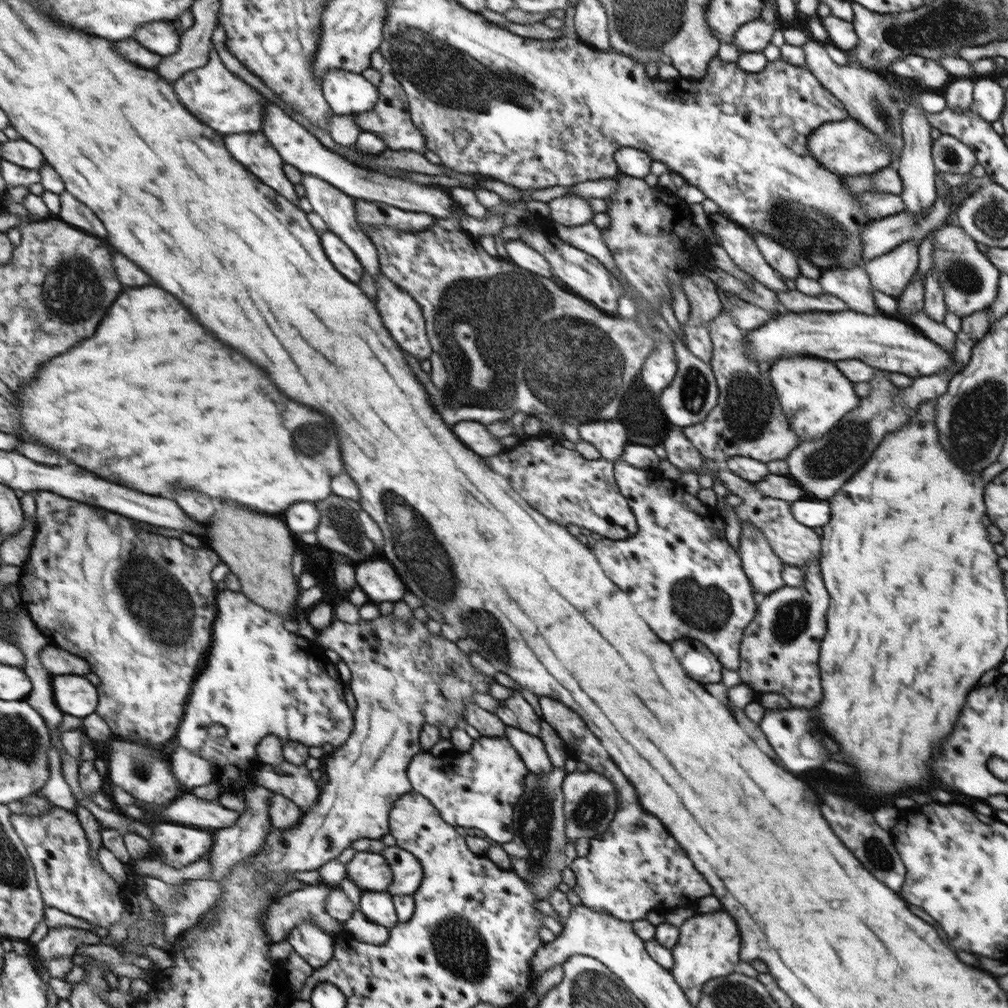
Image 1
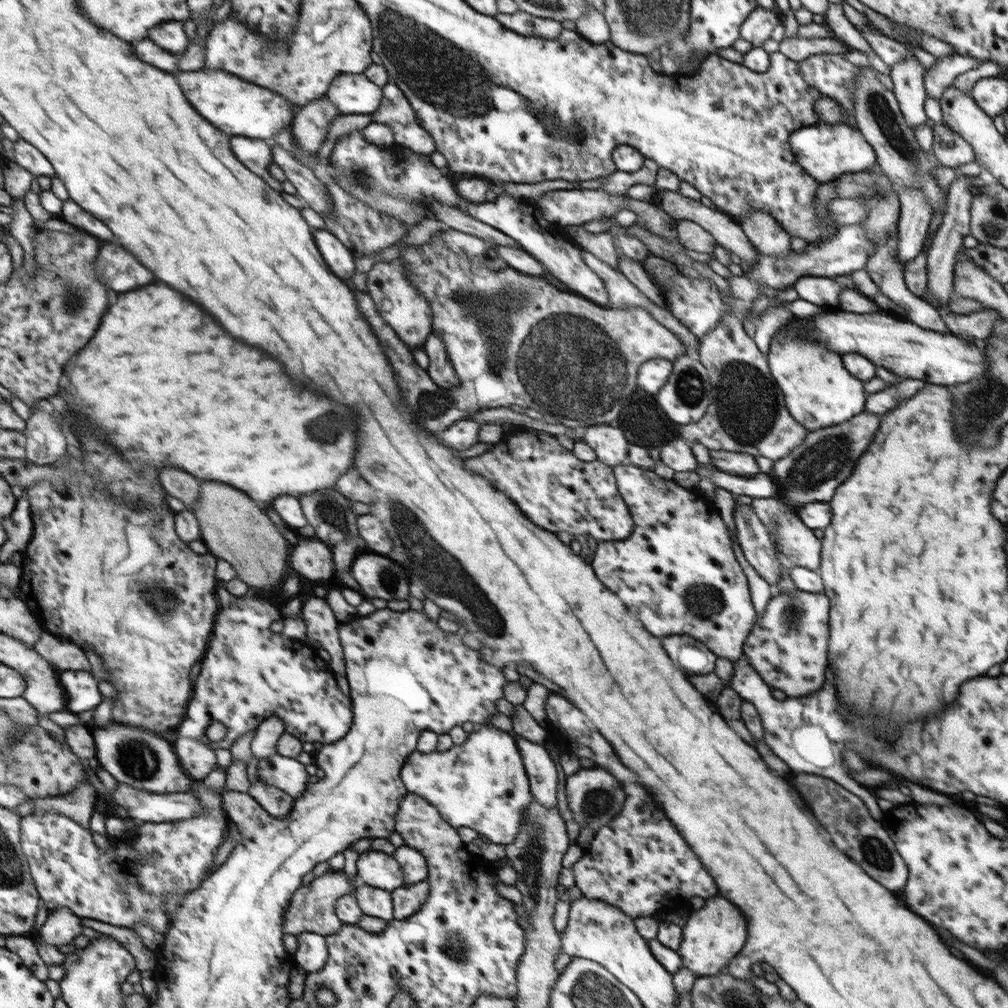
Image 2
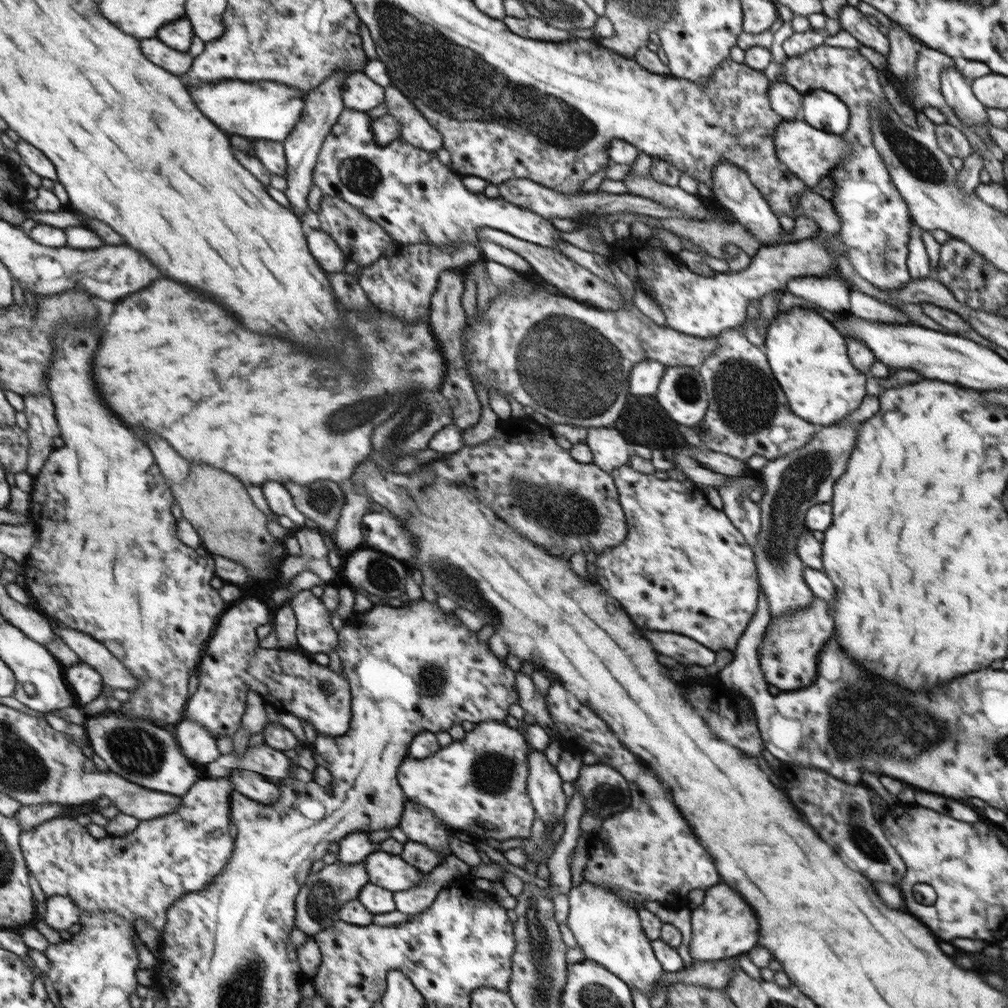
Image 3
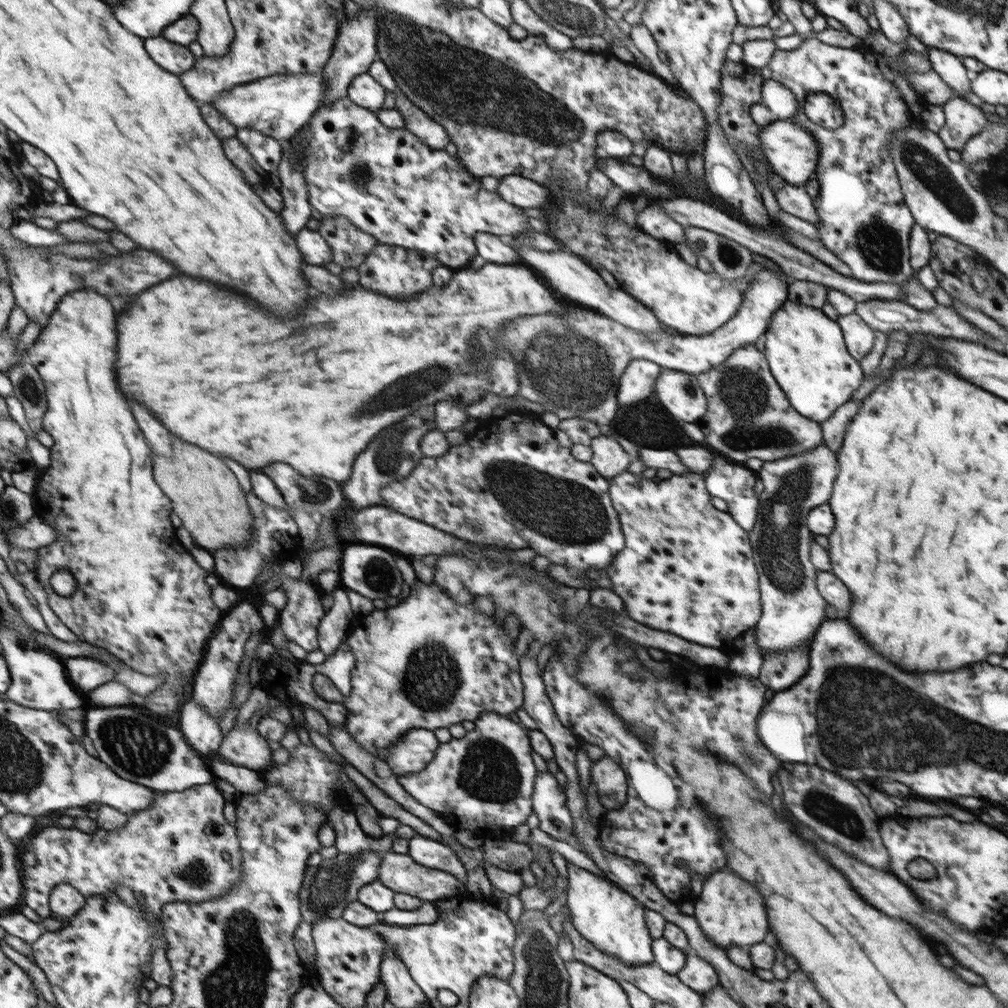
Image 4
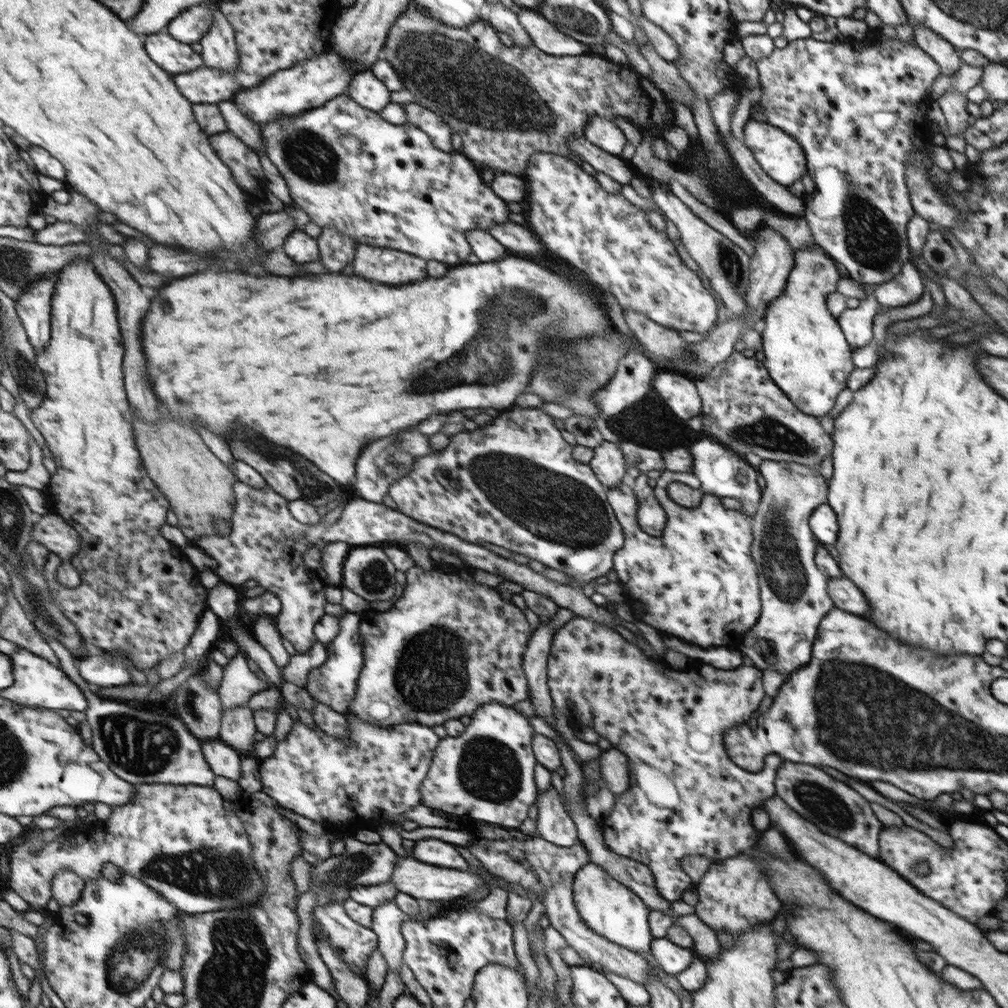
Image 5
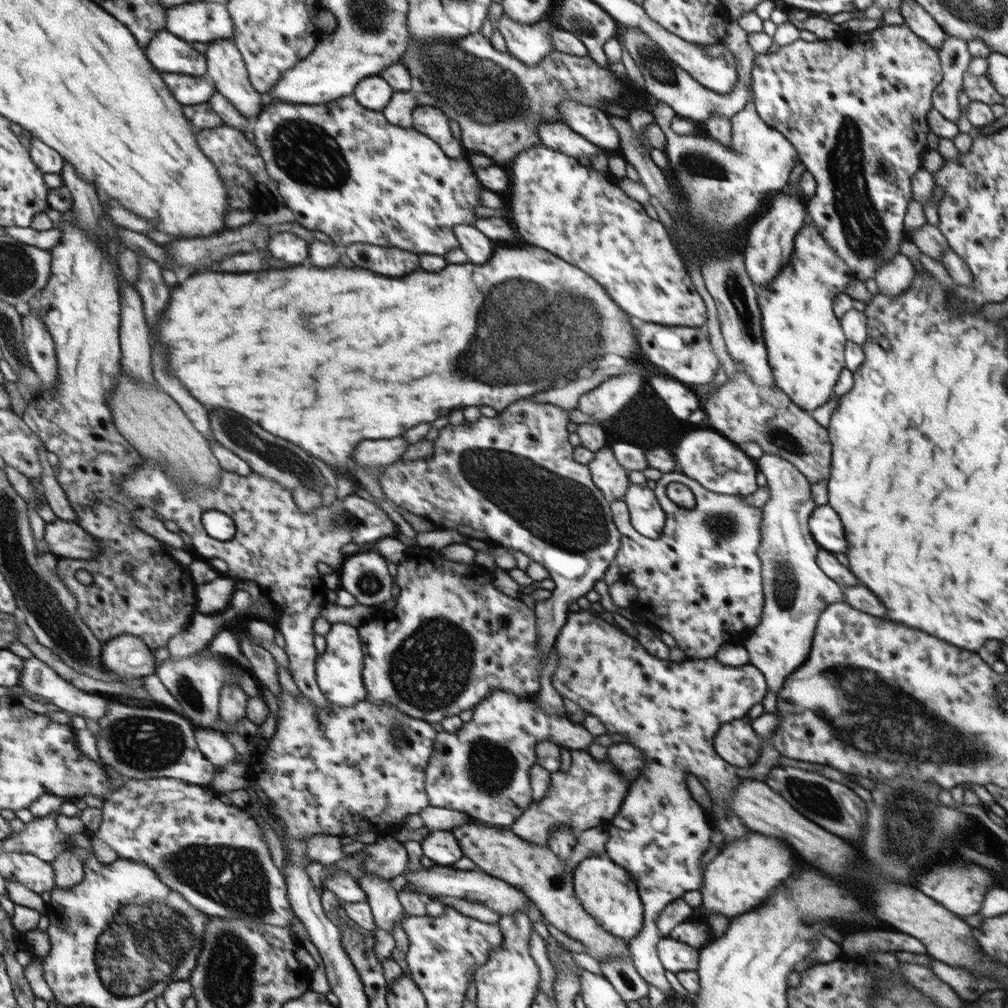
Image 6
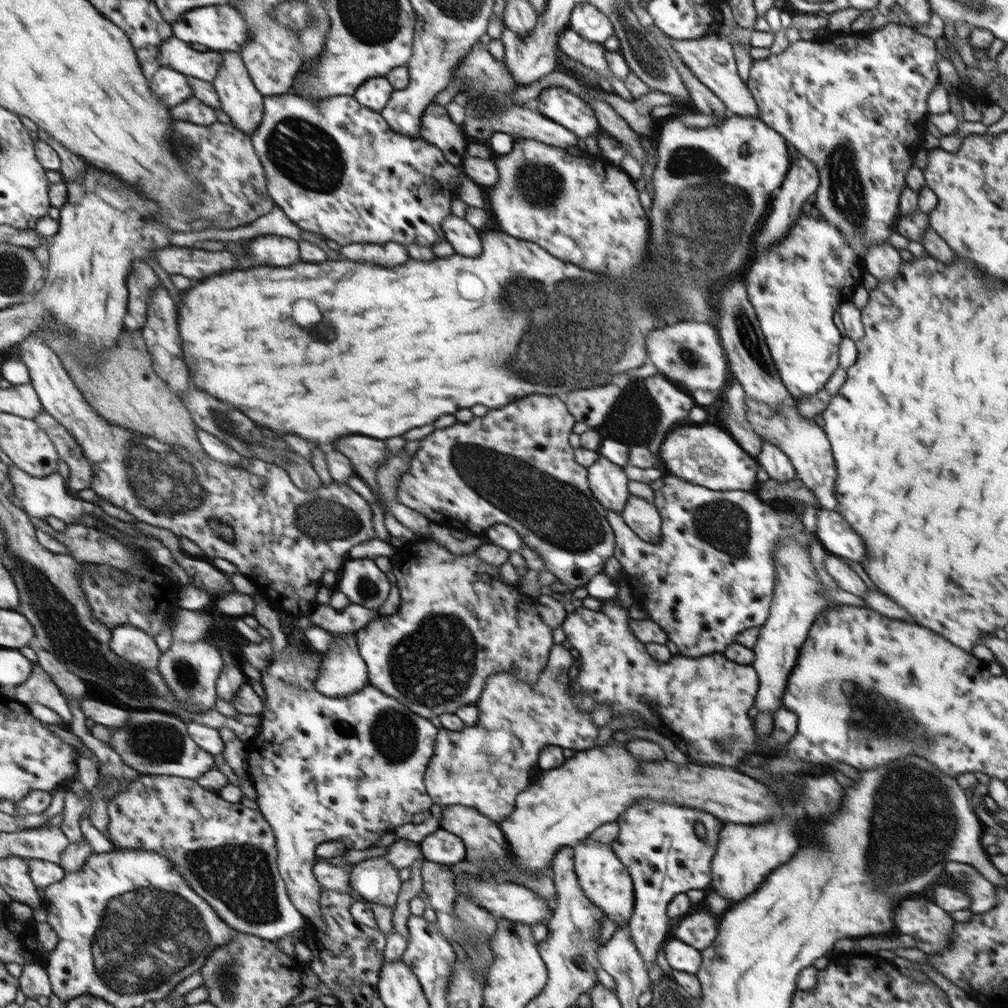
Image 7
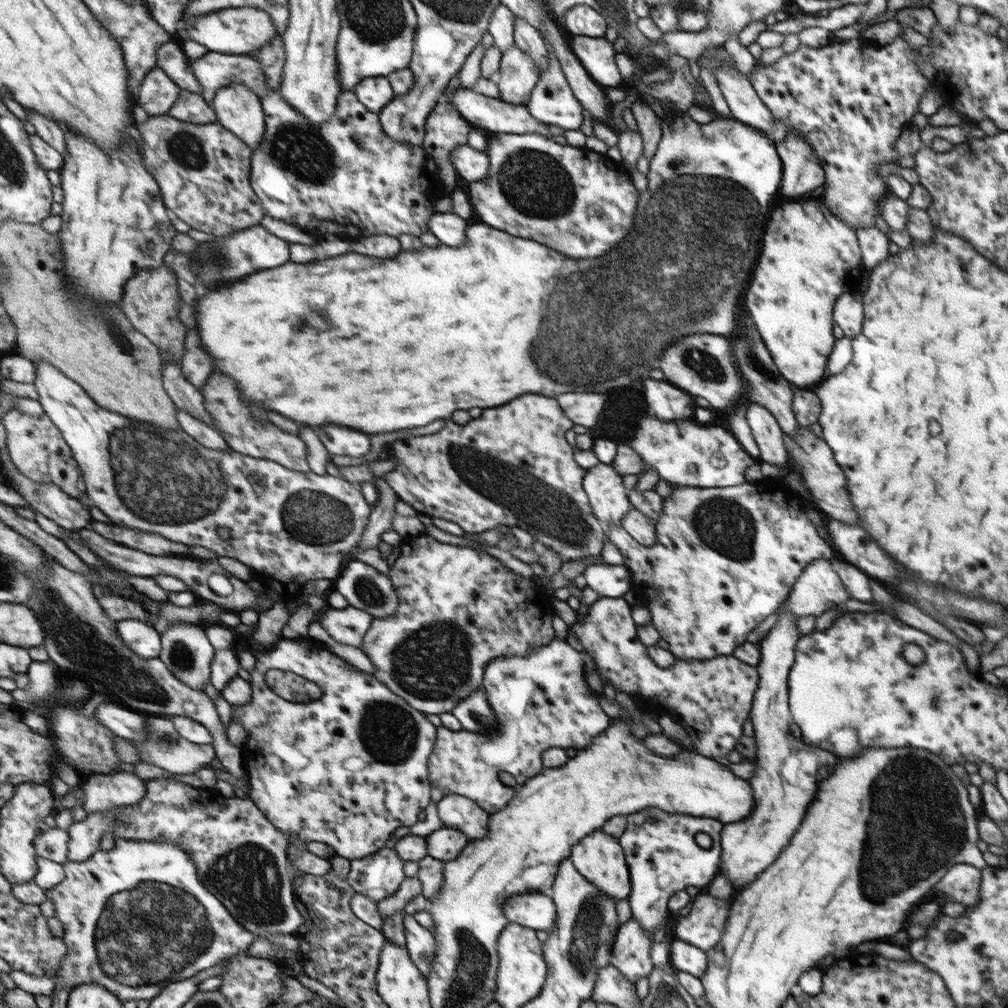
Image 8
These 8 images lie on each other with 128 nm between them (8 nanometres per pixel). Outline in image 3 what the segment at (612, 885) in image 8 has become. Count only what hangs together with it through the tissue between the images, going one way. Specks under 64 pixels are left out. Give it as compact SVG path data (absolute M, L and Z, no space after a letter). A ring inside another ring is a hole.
M582 881L568 891L568 928L587 960L599 963L618 976L630 988L640 990L648 999L656 992L656 985L664 973L655 958L654 945L640 922L640 910L626 905L622 897L592 881Z

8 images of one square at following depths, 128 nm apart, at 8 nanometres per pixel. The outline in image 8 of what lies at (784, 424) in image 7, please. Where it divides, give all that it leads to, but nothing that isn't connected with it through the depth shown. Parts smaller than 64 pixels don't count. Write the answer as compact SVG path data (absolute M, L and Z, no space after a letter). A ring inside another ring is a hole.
M798 426L794 436L792 434L786 435L784 440L787 452L790 454L790 460L801 465L802 476L809 489L809 496L817 510L828 519L852 526L860 526L862 524L861 516L857 514L851 494L847 489L849 482L846 472L839 465L834 451L828 446L827 442L815 435L809 428L802 428L801 426Z

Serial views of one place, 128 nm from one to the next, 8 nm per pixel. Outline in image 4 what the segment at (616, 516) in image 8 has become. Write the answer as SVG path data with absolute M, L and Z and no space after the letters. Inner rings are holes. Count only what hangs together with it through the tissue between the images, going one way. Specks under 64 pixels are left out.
M604 432L592 440L593 457L590 460L596 470L599 471L603 478L612 479L622 474L628 464L630 456L622 450L622 445L614 436L606 436Z

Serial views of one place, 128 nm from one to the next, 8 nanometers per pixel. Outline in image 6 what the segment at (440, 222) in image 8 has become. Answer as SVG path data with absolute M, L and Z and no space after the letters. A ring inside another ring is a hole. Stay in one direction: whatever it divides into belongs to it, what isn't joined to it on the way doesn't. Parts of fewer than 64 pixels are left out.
M458 225L455 236L459 239L460 250L466 253L468 261L476 265L484 264L494 253L495 241L482 234L474 225Z

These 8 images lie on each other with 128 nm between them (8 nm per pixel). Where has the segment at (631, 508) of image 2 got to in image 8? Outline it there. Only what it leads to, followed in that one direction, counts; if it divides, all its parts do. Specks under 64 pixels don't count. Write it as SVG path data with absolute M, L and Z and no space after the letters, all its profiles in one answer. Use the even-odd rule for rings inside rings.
M770 480L762 488L754 486L754 484L748 484L746 481L739 484L739 486L716 489L688 486L673 486L672 489L673 494L663 500L663 512L655 523L658 536L653 546L641 546L622 526L608 526L608 538L625 556L624 565L630 571L634 586L642 588L646 598L648 598L647 609L651 612L651 624L656 627L662 640L668 642L670 645L669 651L676 659L692 662L692 660L711 660L722 655L732 655L738 646L746 642L746 636L748 636L749 632L763 624L764 620L770 614L773 614L780 607L780 604L786 600L794 581L800 576L804 567L818 559L833 560L834 550L818 536L814 524L805 514L806 506L802 506L804 504L802 498L796 492L792 492L782 480Z

